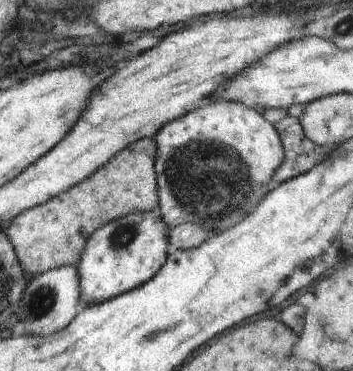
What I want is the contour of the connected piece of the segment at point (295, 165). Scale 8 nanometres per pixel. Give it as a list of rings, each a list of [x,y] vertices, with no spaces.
[[[287,115],[273,126],[280,135],[284,147],[284,161],[272,175],[272,182],[275,185],[310,171],[333,149],[312,143],[310,138],[304,135],[300,118]]]

